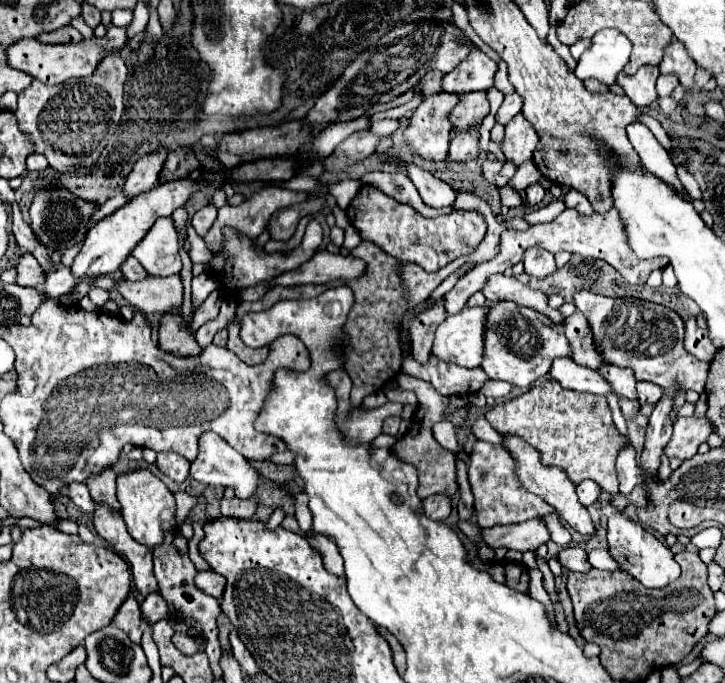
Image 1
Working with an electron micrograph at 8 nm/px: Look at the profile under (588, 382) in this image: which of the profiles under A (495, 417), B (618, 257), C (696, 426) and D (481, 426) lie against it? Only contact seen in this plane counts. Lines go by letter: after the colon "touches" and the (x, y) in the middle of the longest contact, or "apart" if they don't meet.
A: touches (573, 389)
B: apart
C: apart
D: apart

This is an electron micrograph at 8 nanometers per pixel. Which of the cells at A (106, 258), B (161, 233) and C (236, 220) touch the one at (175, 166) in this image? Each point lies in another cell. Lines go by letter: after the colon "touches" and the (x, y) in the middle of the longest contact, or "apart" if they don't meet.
A: touches (174, 180)
B: apart
C: apart

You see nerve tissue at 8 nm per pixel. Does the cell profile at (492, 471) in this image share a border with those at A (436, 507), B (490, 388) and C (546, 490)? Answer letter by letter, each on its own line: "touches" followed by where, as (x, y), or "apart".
A: apart
B: apart
C: touches (521, 481)

